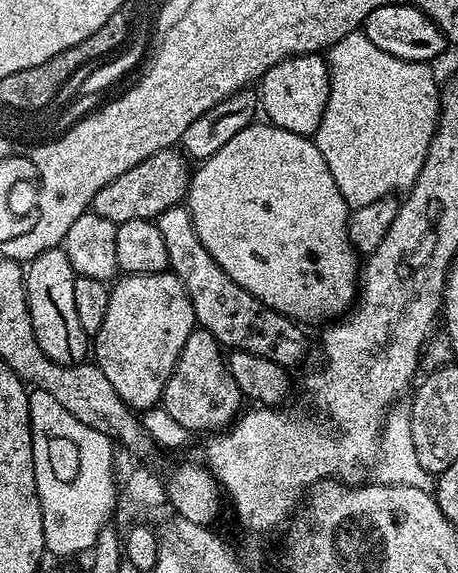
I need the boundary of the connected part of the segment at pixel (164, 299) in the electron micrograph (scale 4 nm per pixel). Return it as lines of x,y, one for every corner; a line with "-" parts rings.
170,272
123,274
110,291
105,320
93,335
93,362
105,372
109,384
113,384
113,392
121,396
125,405
136,412
144,412
150,406
158,407
162,403
163,389
181,356
181,348
185,348
185,340
197,328
193,304
185,292
183,279

